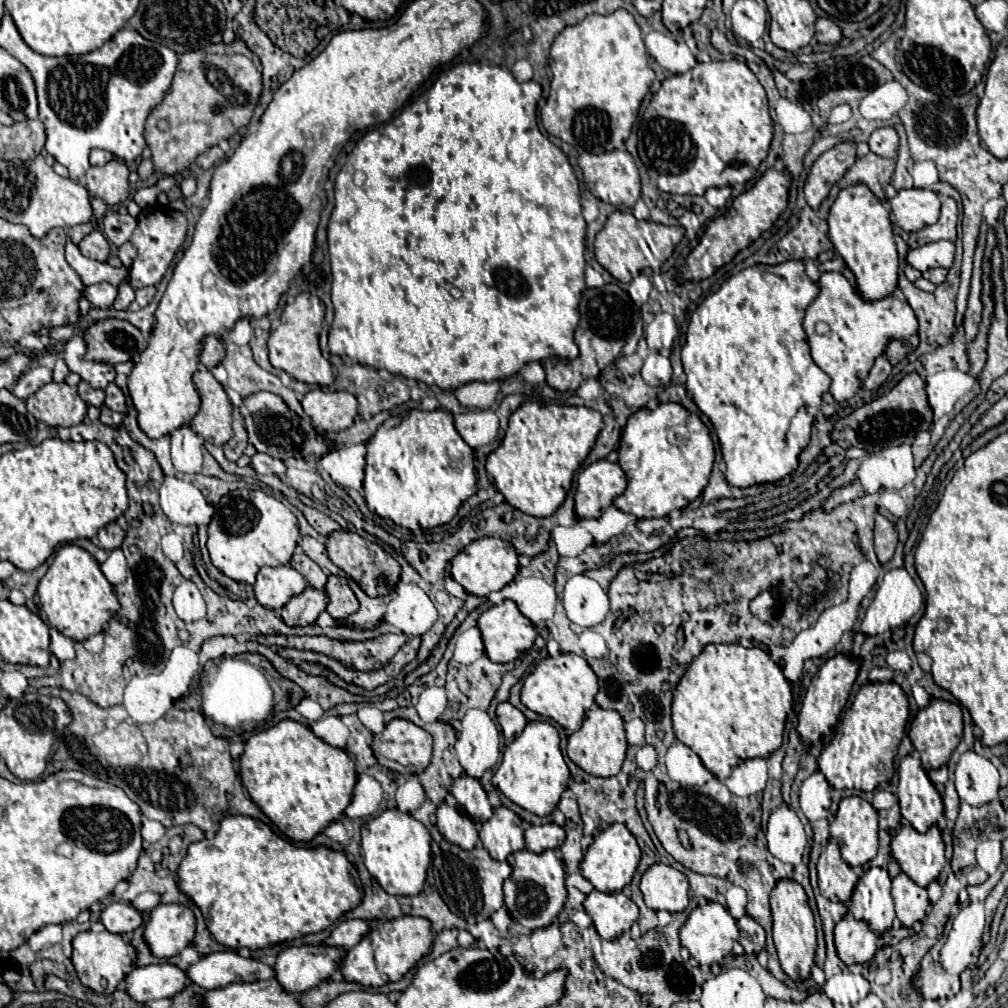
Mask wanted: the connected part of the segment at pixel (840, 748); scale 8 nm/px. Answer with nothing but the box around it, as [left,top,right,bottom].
[818,682,910,790]

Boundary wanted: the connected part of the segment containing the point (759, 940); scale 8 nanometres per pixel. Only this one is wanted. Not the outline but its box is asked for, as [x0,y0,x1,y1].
[736,916,766,954]

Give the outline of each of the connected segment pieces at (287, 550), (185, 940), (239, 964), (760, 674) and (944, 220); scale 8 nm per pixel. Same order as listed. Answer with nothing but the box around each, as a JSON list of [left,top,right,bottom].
[[208,490,298,584],[144,904,196,958],[186,950,276,990],[672,644,792,780],[908,196,958,248]]

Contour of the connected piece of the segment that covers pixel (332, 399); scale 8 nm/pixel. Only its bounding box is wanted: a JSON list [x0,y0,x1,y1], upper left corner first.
[302,388,358,432]

